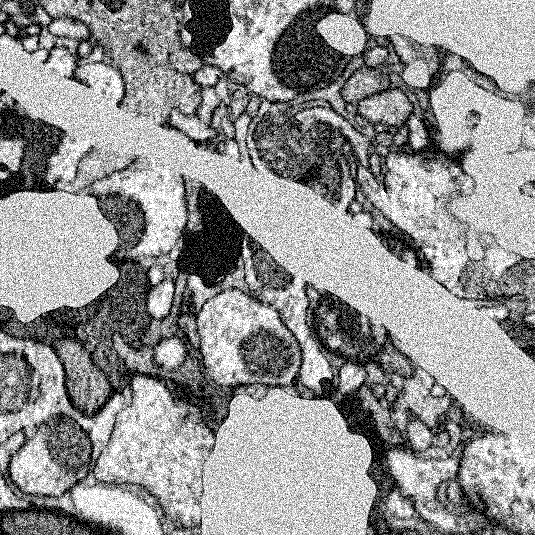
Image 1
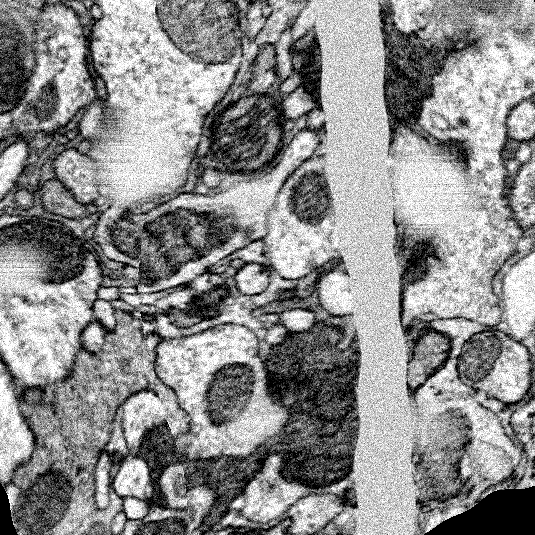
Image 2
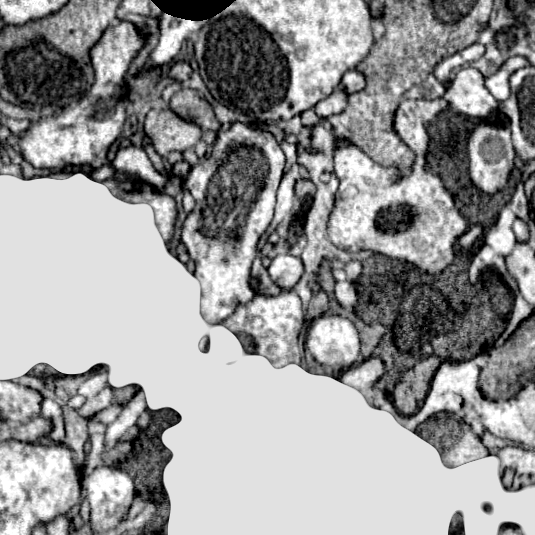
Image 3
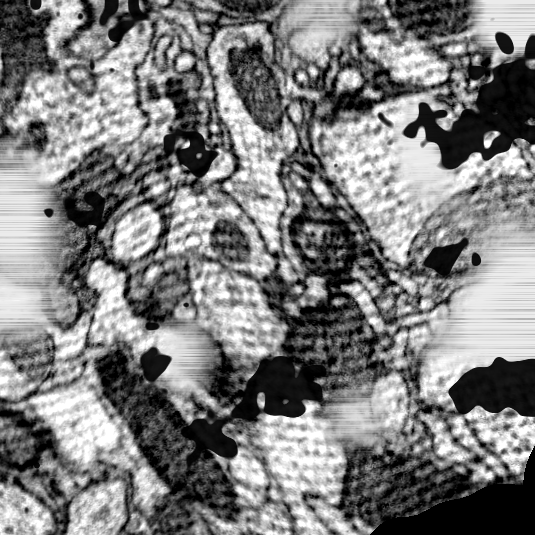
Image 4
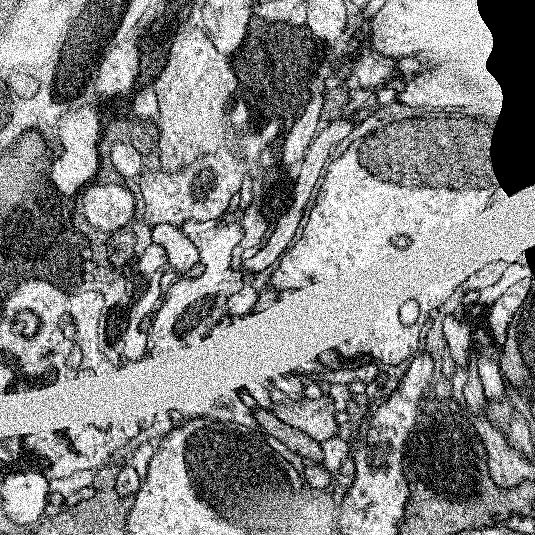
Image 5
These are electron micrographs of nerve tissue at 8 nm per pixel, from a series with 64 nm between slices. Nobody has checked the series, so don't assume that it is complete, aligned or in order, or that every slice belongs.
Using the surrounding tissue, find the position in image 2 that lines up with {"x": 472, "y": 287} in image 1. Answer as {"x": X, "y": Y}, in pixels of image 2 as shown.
{"x": 231, "y": 48}

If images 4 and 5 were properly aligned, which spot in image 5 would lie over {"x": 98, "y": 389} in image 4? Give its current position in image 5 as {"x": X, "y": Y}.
{"x": 55, "y": 59}

